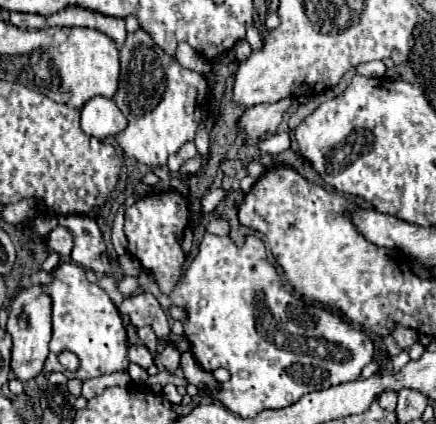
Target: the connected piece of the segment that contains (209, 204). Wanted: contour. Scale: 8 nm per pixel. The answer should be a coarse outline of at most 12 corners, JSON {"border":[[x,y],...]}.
{"border":[[224,188],[206,192],[202,210],[212,212],[226,196]]}

